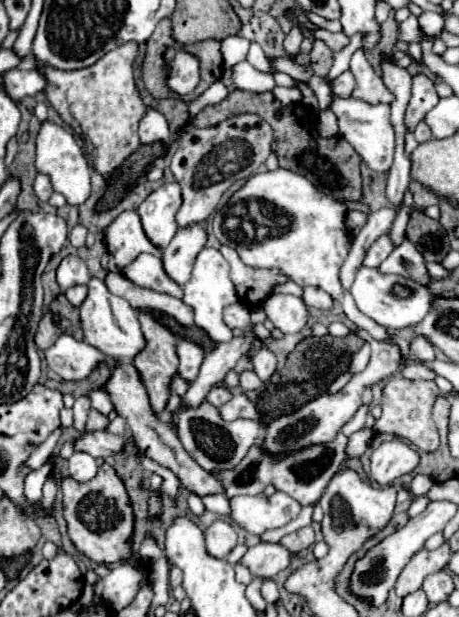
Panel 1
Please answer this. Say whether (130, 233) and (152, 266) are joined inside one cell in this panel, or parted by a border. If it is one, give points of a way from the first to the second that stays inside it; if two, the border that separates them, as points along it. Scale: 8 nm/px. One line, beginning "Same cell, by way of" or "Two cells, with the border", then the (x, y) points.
Two cells, with the border (122, 272), (122, 269), (133, 263), (142, 253), (151, 253), (156, 255), (156, 257), (162, 258)

